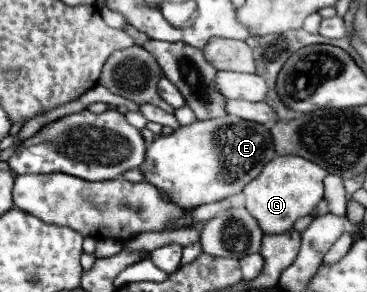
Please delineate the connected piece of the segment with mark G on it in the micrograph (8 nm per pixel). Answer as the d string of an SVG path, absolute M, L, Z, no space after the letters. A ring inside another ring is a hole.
M292 154L276 156L264 164L258 178L254 178L250 184L246 184L246 188L244 188L246 210L258 220L264 234L288 232L298 218L308 216L322 200L322 196L324 196L322 182L324 182L326 174L328 172L320 164L310 162L302 156L292 156Z

